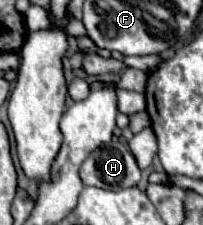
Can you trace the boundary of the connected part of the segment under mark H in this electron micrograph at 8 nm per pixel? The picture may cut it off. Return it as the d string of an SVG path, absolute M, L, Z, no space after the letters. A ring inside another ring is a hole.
M110 142L88 154L80 166L80 180L86 186L120 190L140 182L140 168L124 144Z

